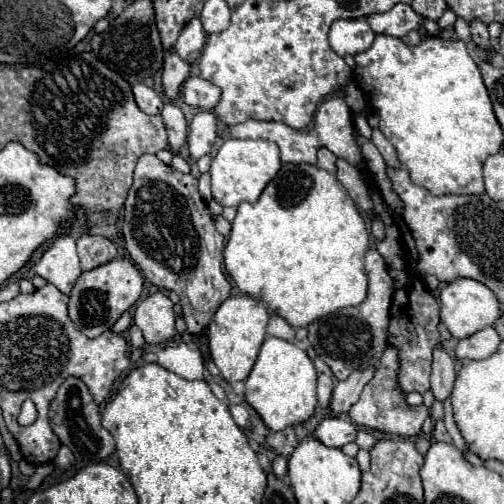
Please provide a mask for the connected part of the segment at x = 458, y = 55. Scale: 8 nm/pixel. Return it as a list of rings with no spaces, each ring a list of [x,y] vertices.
[[[377,36],[369,50],[355,56],[355,62],[353,78],[357,72],[357,86],[379,114],[379,130],[395,146],[399,162],[409,170],[411,180],[437,196],[483,194],[483,162],[487,156],[499,152],[503,130],[495,120],[479,66],[469,56],[465,42],[427,38],[417,46],[405,46],[399,38]]]

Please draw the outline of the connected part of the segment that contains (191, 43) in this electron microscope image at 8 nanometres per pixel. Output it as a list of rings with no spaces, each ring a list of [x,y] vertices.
[[[195,18],[181,30],[175,48],[177,48],[177,54],[181,60],[193,64],[201,56],[203,44],[205,44],[205,30],[201,26],[201,20]]]

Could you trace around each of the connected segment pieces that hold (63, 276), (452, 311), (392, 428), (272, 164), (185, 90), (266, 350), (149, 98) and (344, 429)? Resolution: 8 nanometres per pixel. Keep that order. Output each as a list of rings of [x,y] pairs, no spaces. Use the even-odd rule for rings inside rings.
[[[59,232],[43,256],[21,278],[41,276],[49,284],[55,284],[63,294],[69,294],[79,278],[79,258],[75,250],[75,238],[69,232]]]
[[[459,278],[447,284],[439,292],[439,304],[441,304],[441,322],[447,326],[451,336],[457,340],[471,336],[485,326],[495,324],[495,320],[499,318],[499,302],[495,294],[485,284],[473,278]]]
[[[387,346],[383,352],[383,362],[377,366],[377,372],[373,376],[373,380],[365,386],[361,398],[351,406],[349,410],[349,418],[357,424],[357,426],[365,426],[365,428],[373,428],[373,430],[381,430],[393,436],[403,436],[403,438],[415,438],[421,432],[423,420],[429,416],[429,410],[425,404],[419,406],[409,406],[405,400],[405,392],[399,388],[399,354],[395,352],[395,348]]]
[[[229,138],[221,144],[217,156],[211,162],[211,190],[213,198],[221,206],[237,206],[239,202],[255,202],[263,188],[275,178],[281,168],[279,148],[271,140],[237,140]]]
[[[189,76],[181,86],[181,96],[187,106],[199,108],[199,110],[213,110],[219,102],[219,88],[209,84],[207,80],[199,76]]]
[[[265,338],[259,350],[259,358],[245,380],[245,400],[251,408],[255,408],[267,428],[279,432],[287,426],[305,422],[314,413],[317,405],[317,378],[315,366],[303,348],[289,340]]]
[[[135,84],[133,86],[133,94],[135,94],[135,102],[137,106],[145,112],[145,114],[159,114],[163,108],[163,98],[149,86],[145,84]]]
[[[327,416],[313,430],[313,436],[321,444],[333,446],[333,448],[341,448],[343,444],[353,442],[355,434],[357,434],[357,428],[349,420],[345,420],[341,416]]]

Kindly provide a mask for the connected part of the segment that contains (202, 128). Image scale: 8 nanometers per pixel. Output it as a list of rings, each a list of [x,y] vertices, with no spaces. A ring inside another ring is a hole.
[[[213,112],[195,114],[187,138],[191,160],[197,162],[201,156],[211,154],[215,138],[217,138],[217,118],[213,116]]]

